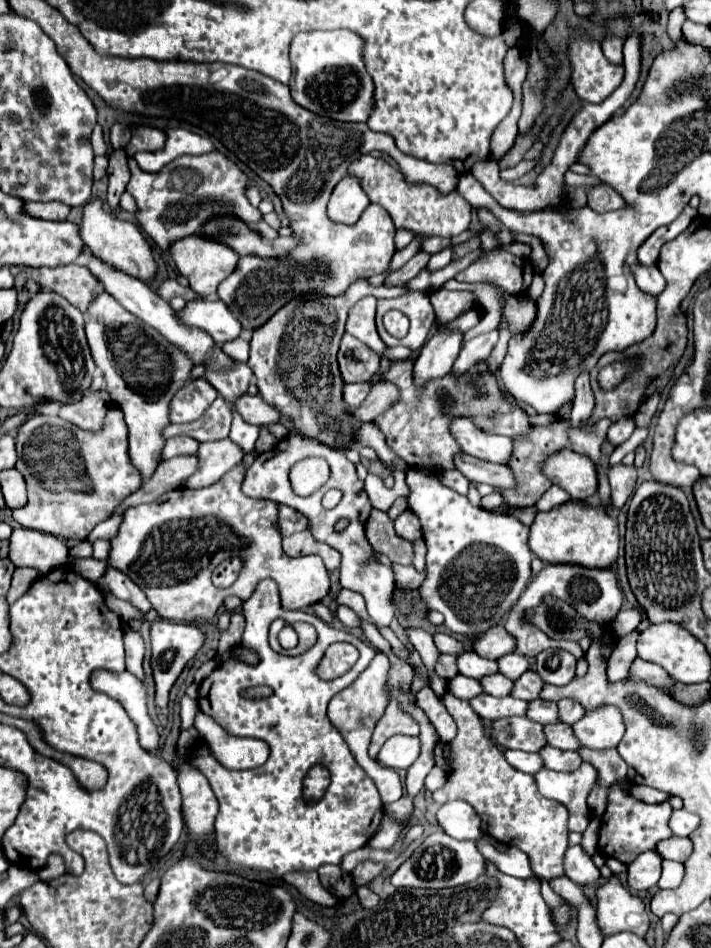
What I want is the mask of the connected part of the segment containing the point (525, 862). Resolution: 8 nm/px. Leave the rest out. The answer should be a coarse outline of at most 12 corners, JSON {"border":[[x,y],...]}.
{"border":[[481,841],[485,859],[511,877],[537,877],[527,853],[517,847],[493,849]]}

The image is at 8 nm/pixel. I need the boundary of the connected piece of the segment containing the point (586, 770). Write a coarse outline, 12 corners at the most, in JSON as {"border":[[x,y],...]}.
{"border":[[583,763],[573,773],[541,769],[541,795],[569,809],[569,831],[591,821],[587,795],[597,771]]}

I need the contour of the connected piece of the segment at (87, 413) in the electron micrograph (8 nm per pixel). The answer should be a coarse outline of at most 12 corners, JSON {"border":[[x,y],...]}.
{"border":[[105,391],[85,393],[63,405],[59,417],[97,431],[111,399]]}

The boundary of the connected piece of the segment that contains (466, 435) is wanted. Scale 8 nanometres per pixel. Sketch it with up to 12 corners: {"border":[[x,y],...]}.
{"border":[[453,419],[463,453],[507,465],[513,439],[485,435],[471,419]]}

